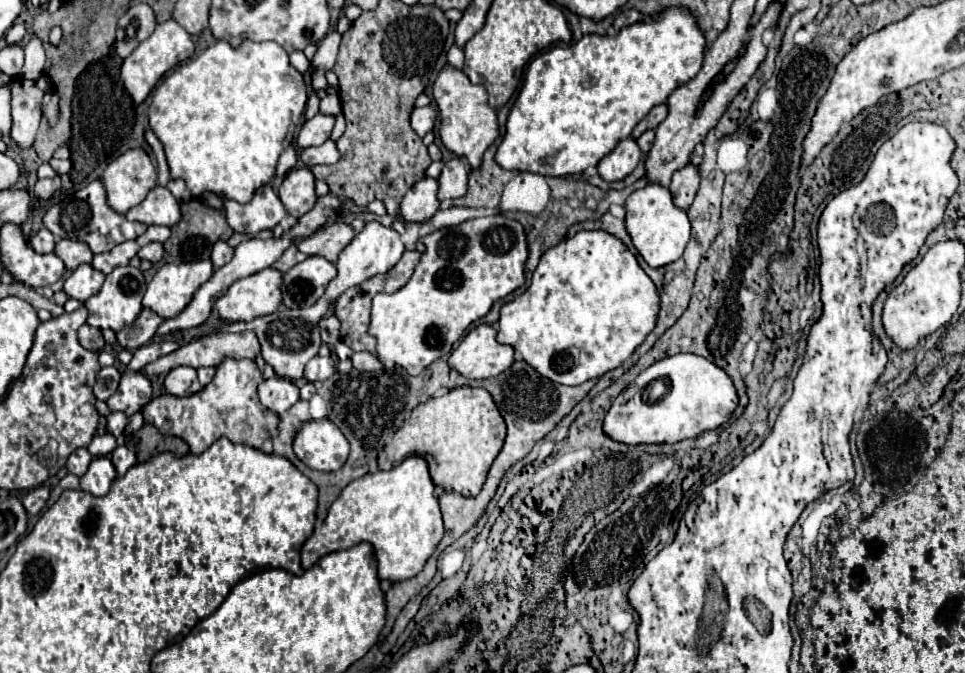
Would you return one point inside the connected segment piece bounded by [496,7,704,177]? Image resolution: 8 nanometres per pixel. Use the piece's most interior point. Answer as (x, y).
(576, 102)

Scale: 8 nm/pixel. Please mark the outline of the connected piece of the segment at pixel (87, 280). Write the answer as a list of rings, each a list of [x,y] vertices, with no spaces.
[[[80,265],[64,281],[64,293],[72,299],[86,301],[94,293],[98,293],[98,289],[102,287],[102,281],[104,281],[104,275],[96,269],[92,269],[92,265]]]

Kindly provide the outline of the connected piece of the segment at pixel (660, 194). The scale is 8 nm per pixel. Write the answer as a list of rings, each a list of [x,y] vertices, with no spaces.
[[[646,185],[634,191],[626,201],[626,231],[650,267],[664,267],[684,253],[690,239],[690,221],[682,209],[674,207],[672,195],[666,187]]]

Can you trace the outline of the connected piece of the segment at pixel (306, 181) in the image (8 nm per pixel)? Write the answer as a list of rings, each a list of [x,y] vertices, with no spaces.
[[[310,167],[292,169],[286,175],[286,179],[278,191],[278,197],[290,215],[294,215],[294,217],[306,215],[318,201],[316,177],[314,177],[312,169]]]

